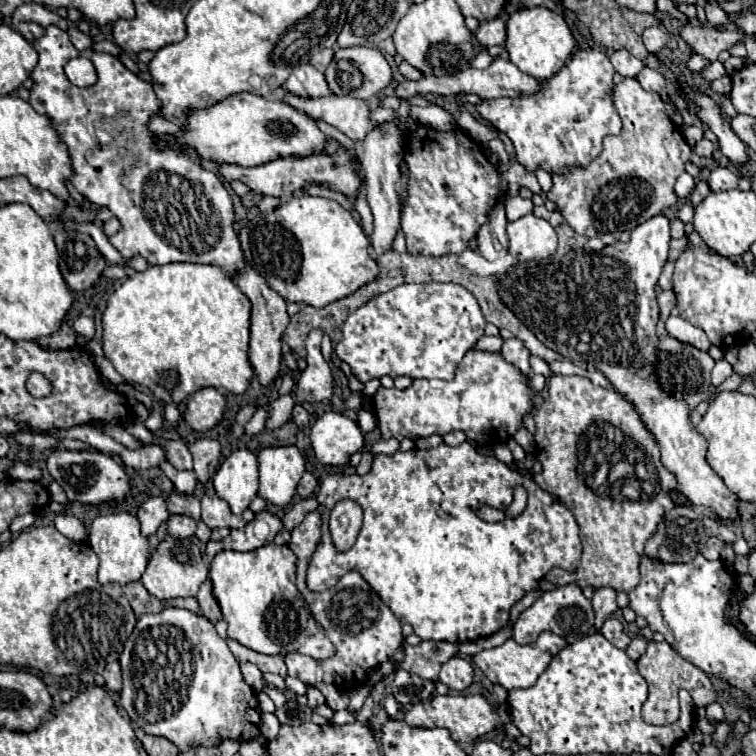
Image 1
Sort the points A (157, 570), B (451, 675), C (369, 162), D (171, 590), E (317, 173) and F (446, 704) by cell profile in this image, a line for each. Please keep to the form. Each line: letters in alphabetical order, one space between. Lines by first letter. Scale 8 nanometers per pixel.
A D
B
C
E
F

